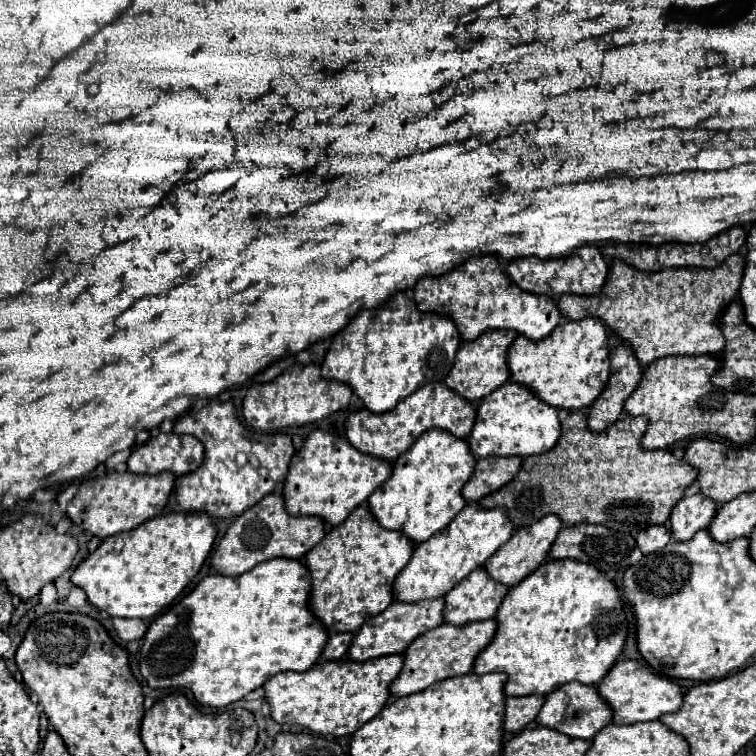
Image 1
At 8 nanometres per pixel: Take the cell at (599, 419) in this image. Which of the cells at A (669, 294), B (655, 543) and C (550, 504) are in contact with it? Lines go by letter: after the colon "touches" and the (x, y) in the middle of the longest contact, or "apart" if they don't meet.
A: touches (634, 354)
B: apart
C: touches (601, 430)

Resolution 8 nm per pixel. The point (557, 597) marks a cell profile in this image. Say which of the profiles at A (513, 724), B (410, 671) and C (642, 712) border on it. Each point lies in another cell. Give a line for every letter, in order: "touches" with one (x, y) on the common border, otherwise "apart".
A: touches (527, 694)
B: touches (487, 644)
C: touches (607, 672)

